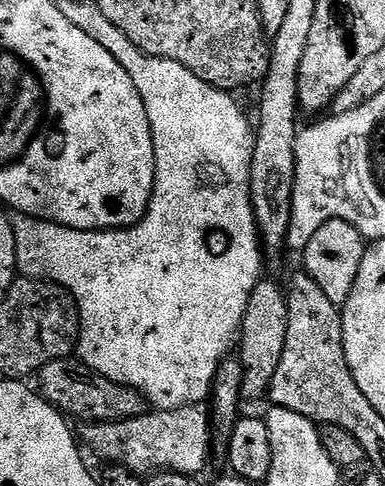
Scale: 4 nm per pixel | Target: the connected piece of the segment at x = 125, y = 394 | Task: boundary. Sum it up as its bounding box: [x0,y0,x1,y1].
[38,360,146,423]

